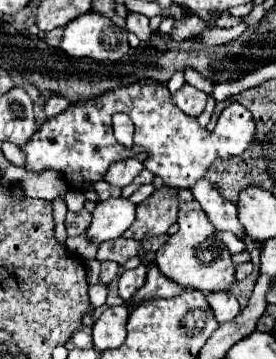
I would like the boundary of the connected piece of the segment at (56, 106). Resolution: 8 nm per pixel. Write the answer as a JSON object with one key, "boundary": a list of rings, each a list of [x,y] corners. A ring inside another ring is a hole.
{"boundary":[[[50,97],[44,111],[46,111],[48,117],[54,117],[54,115],[66,111],[66,107],[70,107],[70,101],[66,97]]]}

